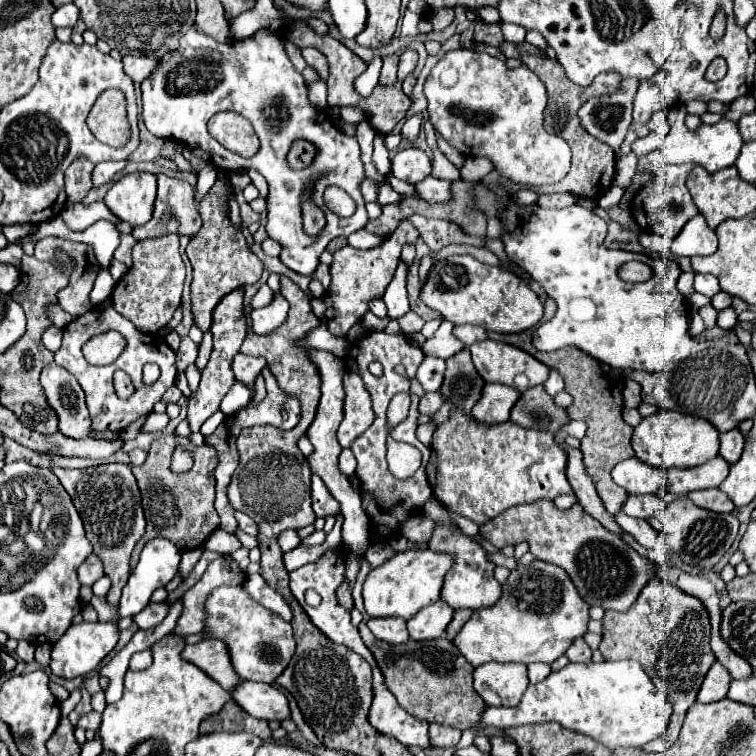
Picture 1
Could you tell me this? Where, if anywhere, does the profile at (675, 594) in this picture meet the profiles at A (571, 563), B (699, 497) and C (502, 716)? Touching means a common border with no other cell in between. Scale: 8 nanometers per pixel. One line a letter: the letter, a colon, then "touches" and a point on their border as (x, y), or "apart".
A: touches (635, 599)
B: apart
C: touches (653, 692)

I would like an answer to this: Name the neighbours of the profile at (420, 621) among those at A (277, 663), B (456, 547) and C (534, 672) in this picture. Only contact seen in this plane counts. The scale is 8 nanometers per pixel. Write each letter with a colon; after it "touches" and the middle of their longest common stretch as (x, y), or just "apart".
A: apart
B: touches (447, 604)
C: apart

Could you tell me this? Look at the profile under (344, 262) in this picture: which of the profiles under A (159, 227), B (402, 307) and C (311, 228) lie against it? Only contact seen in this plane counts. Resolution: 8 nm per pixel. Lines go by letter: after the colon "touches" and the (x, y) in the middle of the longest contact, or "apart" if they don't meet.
A: apart
B: touches (392, 278)
C: apart

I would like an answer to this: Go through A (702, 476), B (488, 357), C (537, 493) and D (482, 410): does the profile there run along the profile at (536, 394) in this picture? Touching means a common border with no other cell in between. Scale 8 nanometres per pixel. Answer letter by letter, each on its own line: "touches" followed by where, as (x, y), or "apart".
A: apart
B: touches (531, 387)
C: touches (533, 428)
D: touches (513, 406)

